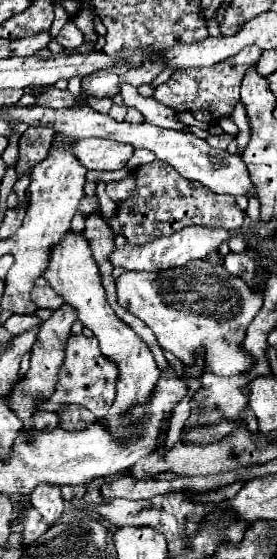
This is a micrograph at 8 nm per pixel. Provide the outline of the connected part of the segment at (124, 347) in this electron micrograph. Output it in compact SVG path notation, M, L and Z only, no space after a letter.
M68 231L64 237L62 237L62 243L58 243L58 247L54 247L54 251L50 251L50 263L42 275L48 285L64 299L66 305L74 307L78 319L84 323L84 327L88 327L96 339L100 341L100 349L102 353L116 361L118 363L118 369L120 369L120 375L118 375L118 393L116 393L116 399L106 415L108 423L110 423L110 431L114 435L114 439L130 439L134 437L136 433L126 427L126 423L120 421L120 415L126 413L130 407L138 405L138 403L146 403L152 395L152 389L154 389L154 383L160 375L160 369L152 357L152 351L148 349L148 345L142 341L140 335L136 335L136 331L126 325L116 313L114 309L110 307L110 303L106 301L106 293L104 293L104 287L100 283L100 271L98 271L98 265L92 257L92 251L90 251L90 245L84 237L84 233L74 233L74 231Z

